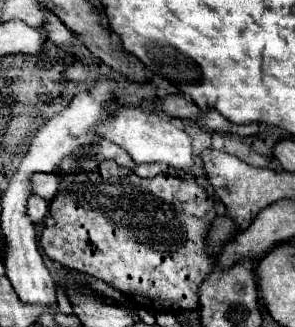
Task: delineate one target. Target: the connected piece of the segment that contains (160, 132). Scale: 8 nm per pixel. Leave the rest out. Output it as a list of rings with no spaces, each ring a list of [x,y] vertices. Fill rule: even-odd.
[[[121,107],[117,113],[111,115],[111,121],[97,127],[103,137],[111,139],[119,147],[123,147],[135,163],[163,163],[173,171],[191,173],[195,149],[191,137],[177,129],[171,121],[161,119],[157,113],[147,113],[139,107]]]

